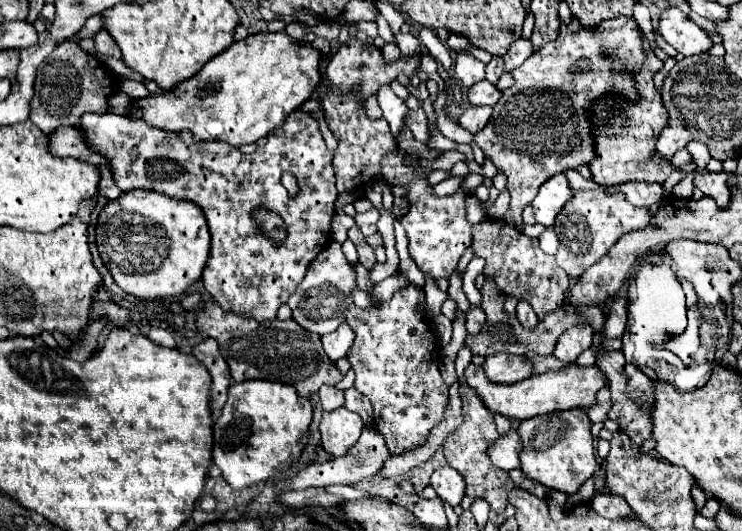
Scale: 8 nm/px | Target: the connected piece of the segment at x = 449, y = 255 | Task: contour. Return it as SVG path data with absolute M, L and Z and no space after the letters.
M394 149L382 159L382 175L388 183L404 185L410 191L408 193L408 199L412 201L410 211L400 217L400 223L408 233L410 257L426 275L434 279L450 277L450 273L456 269L460 257L464 255L472 241L472 225L466 221L464 211L466 195L462 191L456 191L454 195L442 199L432 197L432 187L426 181L428 171L420 167L420 159L404 159L404 153L400 149Z

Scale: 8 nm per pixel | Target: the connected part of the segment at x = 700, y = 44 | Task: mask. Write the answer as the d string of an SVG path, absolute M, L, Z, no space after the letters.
M676 7L662 11L658 33L684 57L706 53L706 49L712 45L710 37Z

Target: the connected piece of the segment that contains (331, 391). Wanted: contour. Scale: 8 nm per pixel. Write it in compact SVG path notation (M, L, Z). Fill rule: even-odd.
M322 385L322 389L318 391L318 395L320 395L324 411L334 411L334 409L338 409L338 407L344 405L344 393L340 389L336 389L336 387Z

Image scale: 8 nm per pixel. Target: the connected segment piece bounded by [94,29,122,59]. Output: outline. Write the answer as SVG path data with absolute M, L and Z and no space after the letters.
M100 29L100 31L96 33L94 41L96 41L96 51L98 51L98 53L108 55L108 57L116 57L116 59L122 57L122 55L120 55L120 49L118 49L118 45L116 45L116 41L110 37L108 31Z

